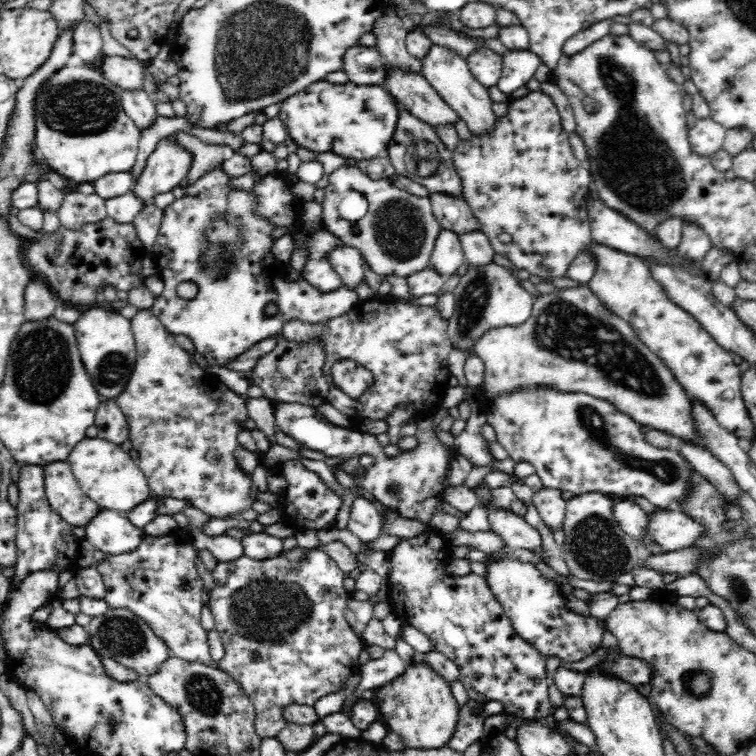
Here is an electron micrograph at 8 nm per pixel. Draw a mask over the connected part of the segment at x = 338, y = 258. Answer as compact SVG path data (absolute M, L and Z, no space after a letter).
M342 244L330 254L330 265L339 274L343 286L350 290L358 290L365 282L365 260L359 250Z

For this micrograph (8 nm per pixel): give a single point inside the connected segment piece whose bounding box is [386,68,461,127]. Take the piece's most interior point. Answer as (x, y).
(414, 93)

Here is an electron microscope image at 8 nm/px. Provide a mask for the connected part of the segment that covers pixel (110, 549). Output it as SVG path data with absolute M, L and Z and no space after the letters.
M108 509L100 512L85 529L86 542L95 550L107 555L131 554L145 542L145 531L132 525L126 514Z

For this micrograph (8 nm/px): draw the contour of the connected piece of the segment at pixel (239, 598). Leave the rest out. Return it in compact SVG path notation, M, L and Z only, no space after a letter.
M297 547L292 551L285 551L277 558L268 558L265 560L256 560L248 556L242 556L233 562L219 562L217 568L212 572L216 580L216 586L209 593L210 600L207 606L211 609L215 619L215 629L218 630L223 642L225 656L215 665L218 669L228 673L250 697L255 706L255 729L263 738L276 737L279 730L286 724L281 715L281 708L287 704L301 704L306 706L314 706L314 703L330 693L340 692L346 684L346 680L352 674L360 673L359 656L364 648L361 639L350 628L349 622L346 620L346 605L349 604L351 596L344 588L343 580L346 574L338 569L336 562L320 549L310 550Z

